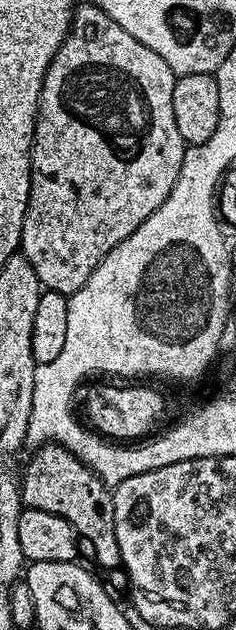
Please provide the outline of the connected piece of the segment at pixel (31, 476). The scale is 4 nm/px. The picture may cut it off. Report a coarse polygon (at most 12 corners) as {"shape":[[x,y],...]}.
{"shape":[[61,445],[36,450],[22,502],[71,523],[105,569],[122,564],[113,494]]}

